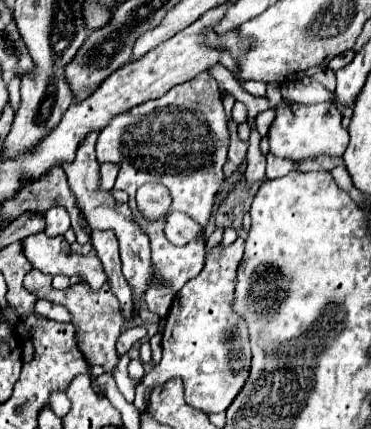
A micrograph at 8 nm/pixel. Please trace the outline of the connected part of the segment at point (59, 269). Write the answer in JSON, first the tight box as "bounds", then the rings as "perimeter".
{"bounds":[20,231,106,291],"perimeter":[[[44,231],[34,233],[20,241],[26,259],[34,269],[46,275],[84,275],[86,283],[98,291],[106,281],[106,273],[96,255],[74,257],[70,255],[70,245],[64,235],[48,237]]]}

